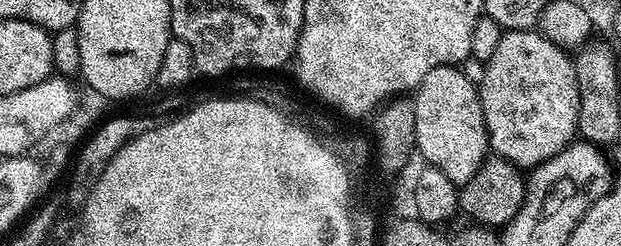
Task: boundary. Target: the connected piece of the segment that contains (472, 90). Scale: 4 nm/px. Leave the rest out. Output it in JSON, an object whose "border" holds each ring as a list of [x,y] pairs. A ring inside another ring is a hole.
{"border":[[[439,65],[422,79],[414,91],[414,119],[416,120],[416,149],[446,179],[462,186],[474,179],[474,171],[489,156],[488,132],[482,115],[480,90],[477,82],[466,79],[463,68]]]}

